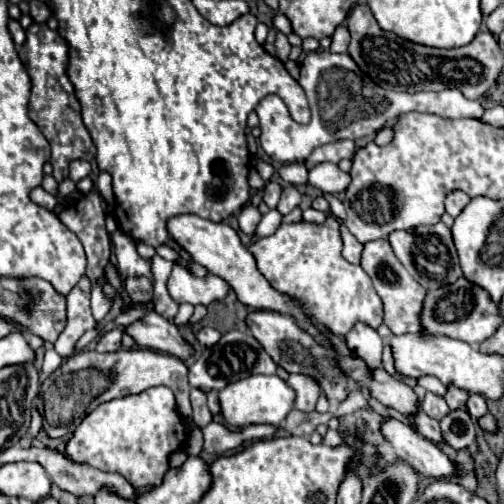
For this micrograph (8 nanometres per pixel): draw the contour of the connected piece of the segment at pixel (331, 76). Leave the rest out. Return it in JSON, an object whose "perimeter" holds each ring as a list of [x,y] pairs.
{"perimeter":[[[318,49],[306,55],[300,65],[300,83],[308,97],[312,119],[310,123],[302,125],[296,123],[288,115],[286,103],[278,95],[264,97],[256,113],[260,117],[260,145],[272,161],[278,163],[304,163],[312,149],[342,141],[342,139],[360,139],[380,131],[386,123],[396,121],[398,115],[418,111],[418,113],[432,113],[444,119],[458,119],[458,117],[474,117],[480,119],[484,107],[478,101],[464,99],[458,89],[444,89],[438,93],[396,93],[384,91],[372,79],[368,79],[360,67],[356,67],[354,59],[348,53],[332,53],[328,49]]]}

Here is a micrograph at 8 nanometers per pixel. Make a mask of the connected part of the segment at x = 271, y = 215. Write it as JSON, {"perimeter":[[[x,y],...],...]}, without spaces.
{"perimeter":[[[270,209],[270,211],[262,217],[262,221],[260,221],[260,225],[258,225],[258,229],[256,229],[256,233],[254,233],[252,241],[254,241],[254,239],[258,239],[258,237],[272,235],[272,233],[278,229],[278,225],[280,225],[280,223],[282,223],[282,215],[280,215],[280,211]]]}

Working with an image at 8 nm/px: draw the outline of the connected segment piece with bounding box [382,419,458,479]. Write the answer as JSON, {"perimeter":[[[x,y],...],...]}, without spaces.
{"perimeter":[[[386,419],[382,425],[384,439],[394,447],[396,455],[406,461],[420,479],[424,477],[452,477],[458,473],[458,463],[448,459],[448,455],[432,441],[418,435],[408,423],[398,419]]]}

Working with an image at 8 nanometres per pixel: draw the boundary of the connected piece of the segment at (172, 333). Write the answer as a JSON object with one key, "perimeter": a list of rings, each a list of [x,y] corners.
{"perimeter":[[[154,311],[126,327],[126,333],[134,337],[138,347],[170,353],[180,359],[190,359],[194,355],[194,347],[180,335],[178,327]]]}

